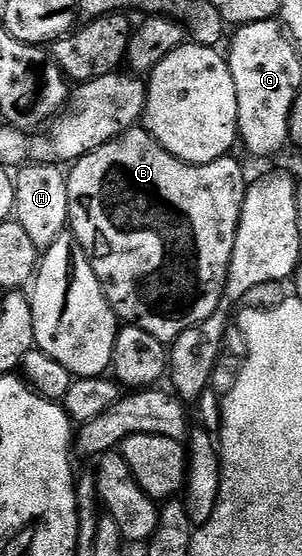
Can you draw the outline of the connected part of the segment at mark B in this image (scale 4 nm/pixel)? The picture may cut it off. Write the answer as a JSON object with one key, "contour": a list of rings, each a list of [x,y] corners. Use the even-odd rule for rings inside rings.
{"contour":[[[146,128],[126,129],[119,137],[109,143],[97,147],[91,153],[80,157],[70,166],[67,173],[67,190],[69,191],[69,222],[70,232],[74,233],[81,247],[91,261],[93,271],[105,291],[107,301],[120,322],[141,327],[141,331],[149,331],[149,335],[157,335],[164,343],[170,343],[181,335],[181,331],[189,331],[201,319],[209,319],[217,311],[218,303],[223,299],[223,288],[226,276],[229,275],[230,261],[233,259],[234,239],[238,231],[239,213],[242,211],[243,197],[247,193],[248,182],[243,182],[243,169],[228,155],[208,165],[191,165],[165,151],[152,139]]]}

